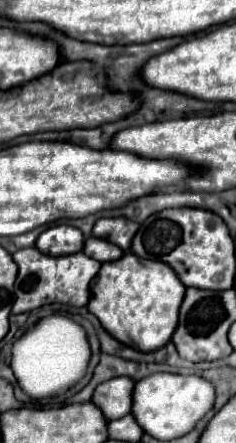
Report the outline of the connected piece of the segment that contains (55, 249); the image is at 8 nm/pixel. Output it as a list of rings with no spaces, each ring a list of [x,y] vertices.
[[[66,224],[50,226],[36,240],[36,248],[50,256],[74,254],[82,250],[82,246],[84,246],[84,234],[78,228],[66,226]]]

